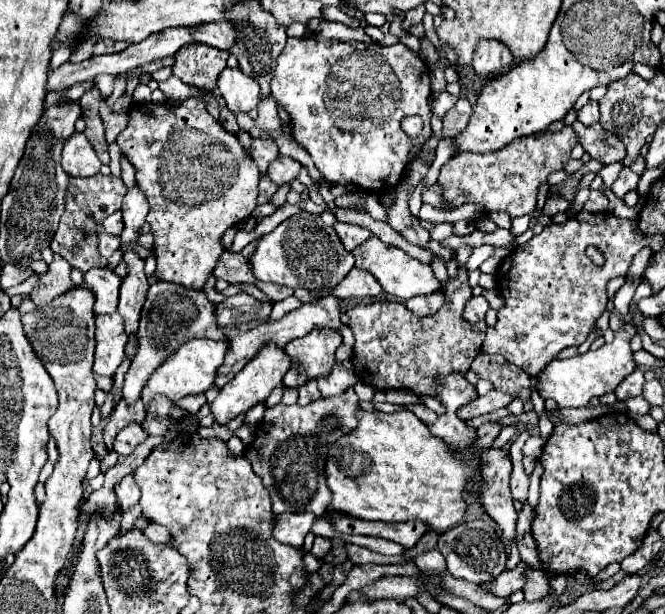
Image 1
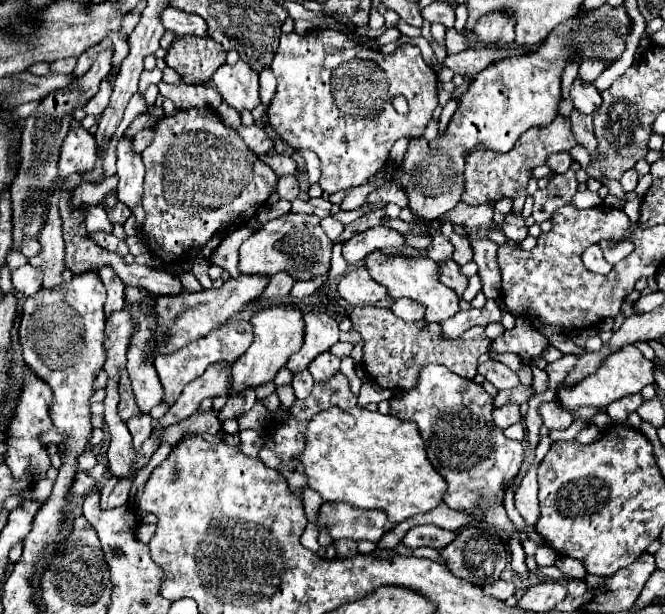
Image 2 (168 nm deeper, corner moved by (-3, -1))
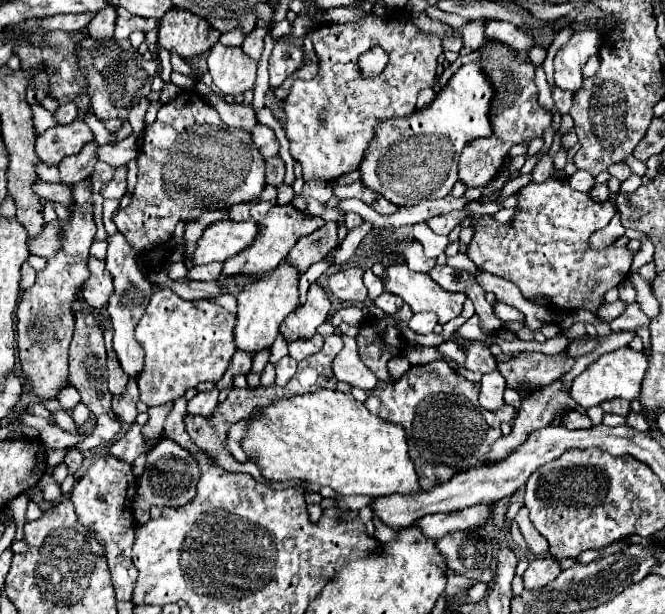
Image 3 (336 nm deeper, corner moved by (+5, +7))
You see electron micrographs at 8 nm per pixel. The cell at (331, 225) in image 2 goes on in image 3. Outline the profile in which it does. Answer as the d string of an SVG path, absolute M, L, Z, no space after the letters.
M292 203L288 205L276 205L268 211L266 219L260 221L260 233L256 237L256 241L244 249L242 253L238 253L236 257L228 259L222 267L220 273L220 281L234 277L234 275L250 275L250 273L270 273L272 269L276 269L276 265L286 257L286 253L290 251L290 247L304 235L310 235L312 231L320 229L320 225L324 225L322 217L304 217L298 209L292 207Z

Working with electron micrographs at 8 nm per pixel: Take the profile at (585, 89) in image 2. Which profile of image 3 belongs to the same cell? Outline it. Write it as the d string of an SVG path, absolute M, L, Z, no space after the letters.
M598 31L574 33L572 39L556 53L554 81L560 89L572 93L580 91L580 83L584 81L582 67L600 51L600 37L602 35Z

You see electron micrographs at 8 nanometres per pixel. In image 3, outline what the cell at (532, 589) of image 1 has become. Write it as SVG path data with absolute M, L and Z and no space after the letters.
M432 361L426 365L412 365L398 381L378 381L376 389L368 391L368 403L364 403L374 415L384 417L388 421L396 421L406 429L410 457L416 465L416 473L420 477L420 485L424 491L450 481L458 471L462 471L462 465L476 465L482 461L492 445L502 437L500 423L512 421L516 415L516 409L510 405L504 405L498 411L482 409L478 403L480 383L472 383L466 377L462 377L458 371L454 371L446 361Z

